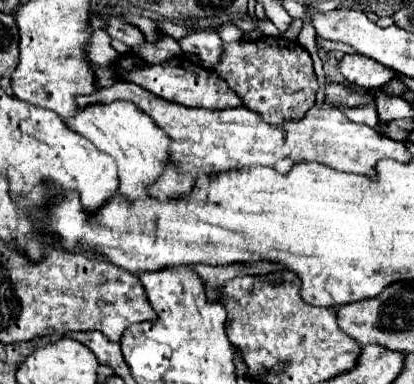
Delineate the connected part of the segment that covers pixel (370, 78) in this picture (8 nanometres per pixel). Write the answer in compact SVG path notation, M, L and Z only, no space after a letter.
M345 54L339 64L341 74L365 90L384 86L395 76L395 70L361 54Z

